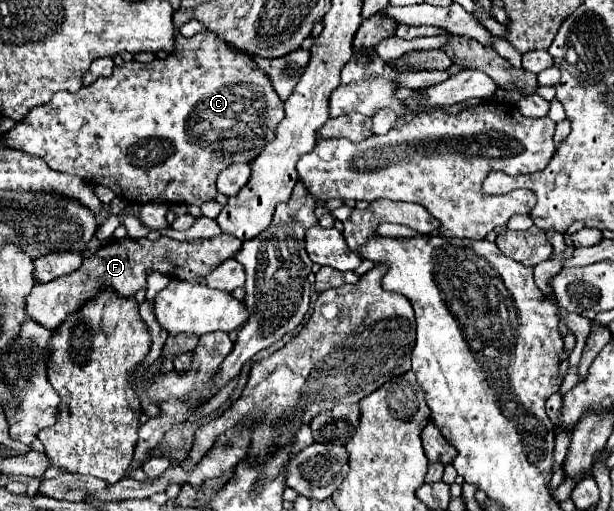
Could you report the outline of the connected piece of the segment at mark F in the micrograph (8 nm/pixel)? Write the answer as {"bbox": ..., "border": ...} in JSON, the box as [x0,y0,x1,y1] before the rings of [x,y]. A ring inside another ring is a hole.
{"bbox":[25,235,243,329],"border":[[[217,235],[213,239],[193,239],[193,241],[175,241],[171,237],[161,237],[157,241],[149,239],[115,239],[109,245],[101,247],[97,253],[87,257],[81,269],[53,279],[49,283],[39,283],[27,297],[25,311],[31,319],[45,325],[47,329],[57,329],[65,317],[77,313],[81,305],[95,299],[101,291],[113,289],[119,297],[133,297],[137,291],[147,287],[147,277],[151,273],[161,273],[169,279],[181,279],[187,283],[203,281],[221,261],[233,259],[241,251],[243,241],[233,235]]]}

